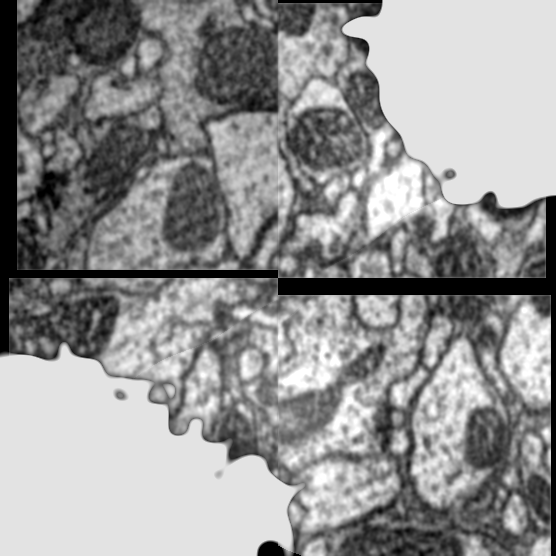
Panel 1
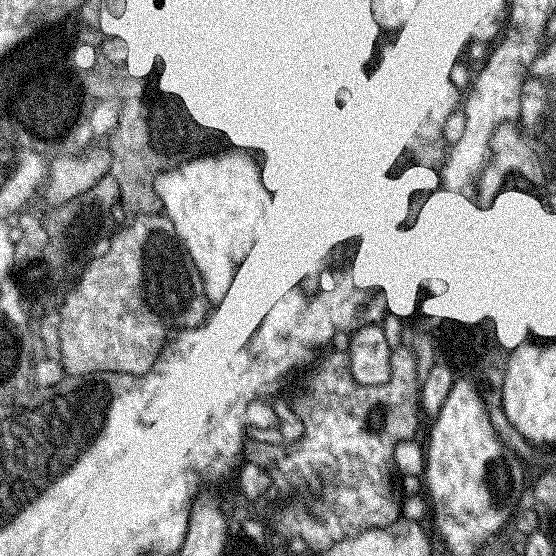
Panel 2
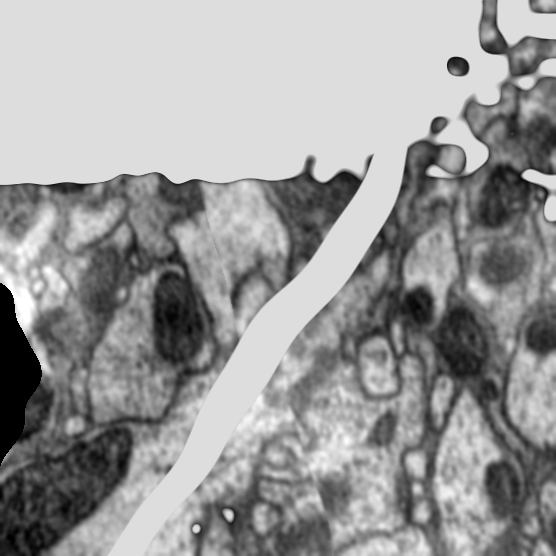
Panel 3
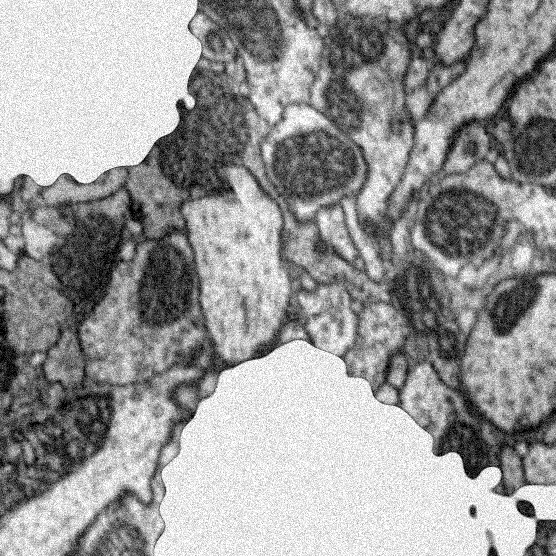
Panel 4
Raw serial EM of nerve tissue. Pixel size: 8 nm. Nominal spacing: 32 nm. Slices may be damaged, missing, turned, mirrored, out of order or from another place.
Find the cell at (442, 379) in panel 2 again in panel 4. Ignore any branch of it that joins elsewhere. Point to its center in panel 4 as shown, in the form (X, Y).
(398, 371)

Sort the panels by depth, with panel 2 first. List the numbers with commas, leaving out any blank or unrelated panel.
2, 3, 1, 4

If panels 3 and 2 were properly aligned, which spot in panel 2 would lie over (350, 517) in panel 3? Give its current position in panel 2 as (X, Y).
(343, 510)

